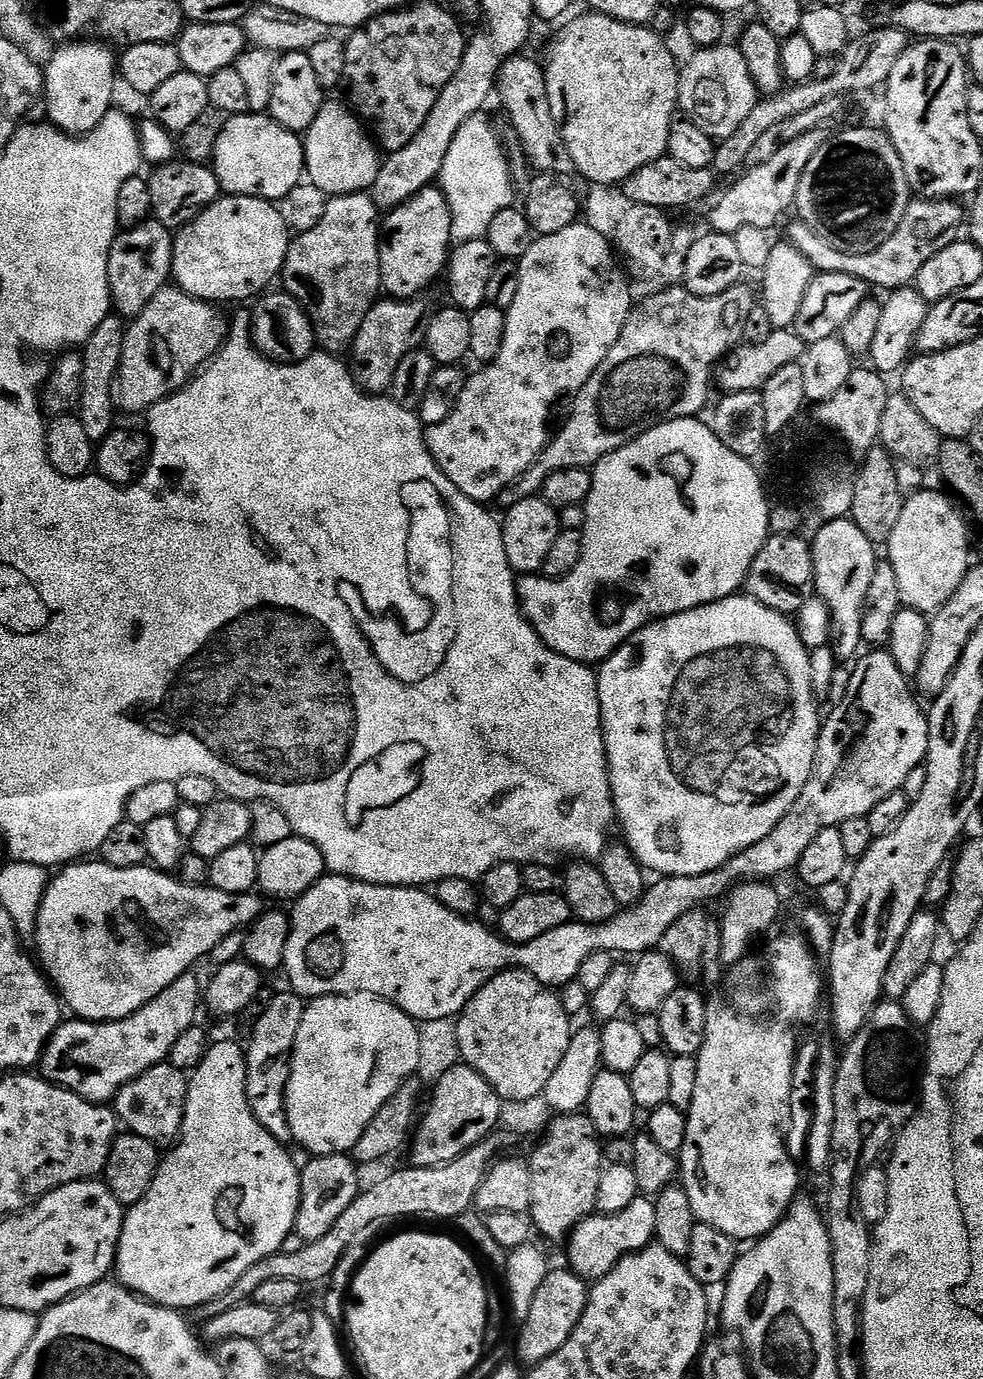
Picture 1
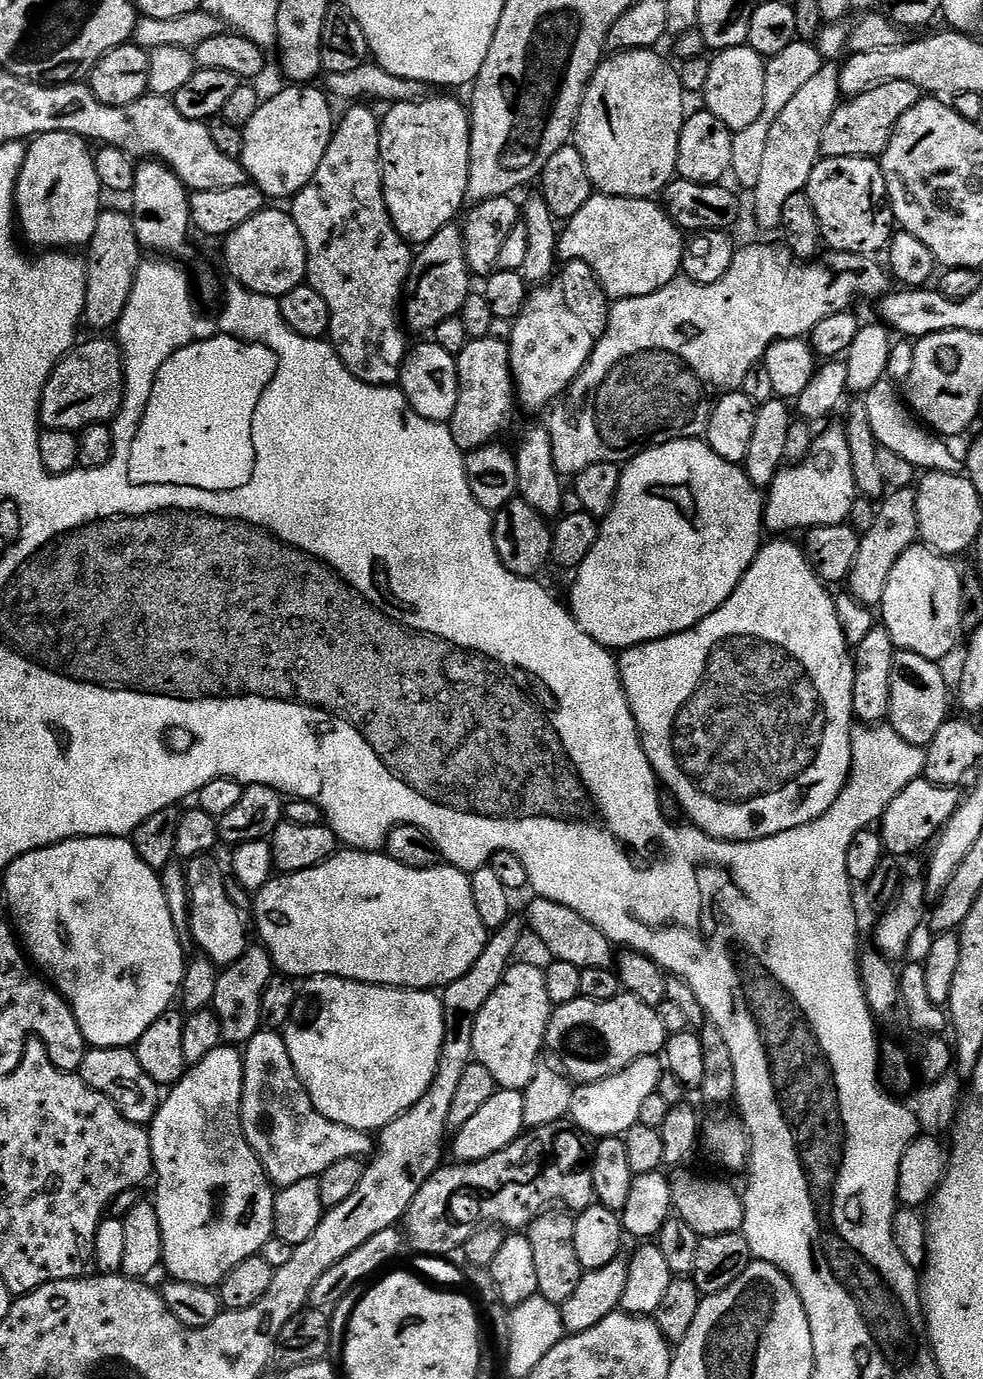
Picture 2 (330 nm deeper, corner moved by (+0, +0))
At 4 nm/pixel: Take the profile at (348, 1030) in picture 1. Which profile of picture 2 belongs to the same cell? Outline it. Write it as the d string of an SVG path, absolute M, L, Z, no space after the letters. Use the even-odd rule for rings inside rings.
M313 976L307 981L308 984L302 988L302 992L308 995L308 1000L312 1003L312 1017L308 1024L301 1028L283 1029L284 1045L290 1054L290 1062L294 1062L294 1070L302 1082L302 1086L308 1092L312 1099L312 1105L320 1111L326 1118L330 1118L334 1123L341 1124L354 1130L362 1130L369 1134L386 1127L391 1120L398 1118L422 1094L426 1092L429 1085L432 1084L433 1077L436 1076L436 1066L440 1057L442 1042L444 1041L444 1002L435 991L432 990L409 990L407 988L385 988L383 984L363 984L357 980L343 980L337 976Z

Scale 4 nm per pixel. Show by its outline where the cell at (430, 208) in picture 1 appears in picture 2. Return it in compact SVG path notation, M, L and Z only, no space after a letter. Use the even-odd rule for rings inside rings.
M428 94L423 98L409 98L393 103L389 107L393 108L380 120L380 173L386 210L394 230L398 230L400 237L412 246L428 244L430 238L438 234L438 230L453 223L457 219L456 215L461 215L468 200L468 155L472 133L470 112L452 97L455 95L440 95L444 96Z

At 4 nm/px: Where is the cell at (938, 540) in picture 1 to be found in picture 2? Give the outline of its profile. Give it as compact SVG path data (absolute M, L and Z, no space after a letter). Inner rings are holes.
M913 546L904 551L902 556L898 558L898 562L894 562L894 570L890 570L890 578L886 582L886 590L882 594L880 603L878 605L878 616L880 616L884 621L882 621L882 627L888 632L890 638L892 639L893 649L902 652L913 652L914 654L922 654L922 658L927 660L935 660L937 662L943 661L943 656L948 656L956 648L956 639L962 636L961 631L961 621L959 614L959 604L960 604L960 585L962 579L962 572L959 572L955 568L953 561L949 557L941 556L939 552L933 552L931 548L927 546Z

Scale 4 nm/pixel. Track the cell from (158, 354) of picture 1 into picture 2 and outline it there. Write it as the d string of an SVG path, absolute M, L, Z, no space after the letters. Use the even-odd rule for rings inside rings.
M88 340L77 343L56 363L40 396L38 420L44 428L79 433L91 424L108 424L123 401L124 370L117 345L108 340Z

